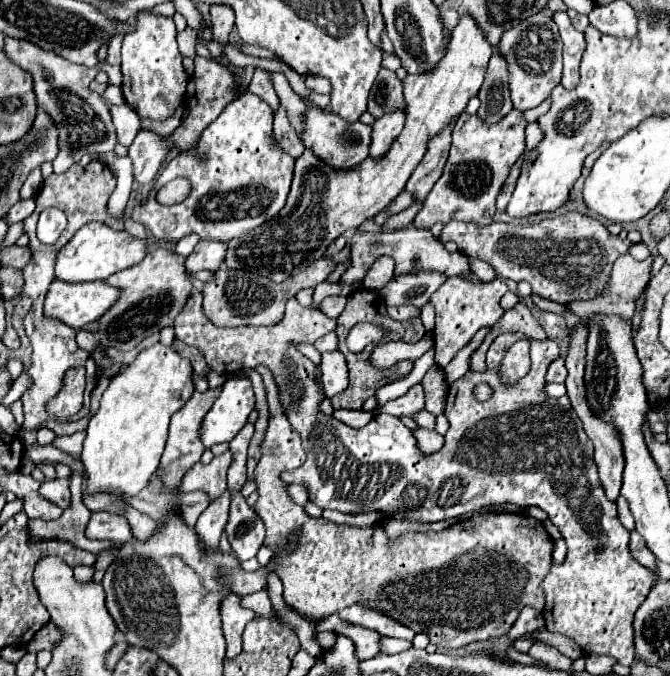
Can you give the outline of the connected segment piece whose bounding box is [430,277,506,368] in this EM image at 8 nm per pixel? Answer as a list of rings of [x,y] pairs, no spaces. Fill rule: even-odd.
[[[450,277],[438,291],[432,293],[430,305],[436,311],[436,329],[434,329],[434,351],[436,351],[436,363],[444,368],[453,357],[476,335],[480,325],[494,325],[502,315],[504,309],[500,307],[502,295],[486,295],[492,291],[492,287],[506,287],[504,281],[494,279],[492,283],[484,285],[472,285],[460,277]],[[480,291],[484,293],[482,299],[478,299]],[[456,317],[456,319],[454,319]]]

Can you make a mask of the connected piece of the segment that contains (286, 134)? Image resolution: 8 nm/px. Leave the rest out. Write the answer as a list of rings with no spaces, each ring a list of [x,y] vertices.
[[[280,103],[278,111],[274,115],[274,135],[276,135],[278,143],[280,143],[280,147],[284,149],[284,153],[288,153],[290,157],[298,159],[304,153],[304,145],[300,145],[298,133],[290,125],[290,121],[286,117],[286,109],[282,107],[282,103]]]

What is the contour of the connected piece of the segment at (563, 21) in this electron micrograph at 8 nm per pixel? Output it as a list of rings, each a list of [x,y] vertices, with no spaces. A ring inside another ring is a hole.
[[[554,13],[552,19],[556,21],[560,35],[562,35],[563,48],[563,76],[562,87],[574,89],[580,81],[580,61],[586,49],[584,33],[576,31],[570,23],[570,17],[566,13]]]

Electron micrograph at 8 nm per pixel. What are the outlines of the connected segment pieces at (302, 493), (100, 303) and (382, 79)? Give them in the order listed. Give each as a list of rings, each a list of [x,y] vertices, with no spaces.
[[[288,485],[286,487],[286,493],[290,495],[290,499],[298,505],[304,505],[308,501],[308,495],[306,495],[306,489],[302,485]]]
[[[52,281],[46,301],[44,315],[66,323],[72,329],[82,329],[84,325],[98,321],[112,301],[116,301],[118,289],[112,289],[104,281],[90,281],[86,285],[64,285]]]
[[[380,69],[368,97],[368,113],[372,113],[374,119],[384,117],[386,113],[404,109],[404,97],[402,97],[402,85],[394,71]]]

